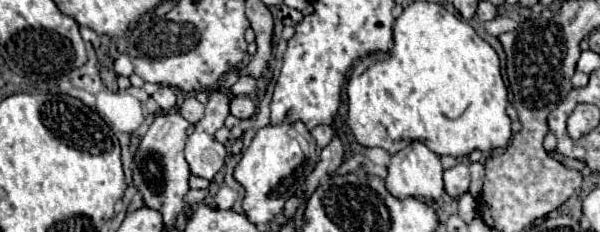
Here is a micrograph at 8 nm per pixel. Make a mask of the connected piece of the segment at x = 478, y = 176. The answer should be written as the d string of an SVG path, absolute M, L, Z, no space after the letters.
M473 162L473 164L469 166L469 170L471 170L471 188L469 188L469 194L475 198L475 204L477 204L477 208L479 208L479 190L483 190L485 168L483 168L483 164Z

